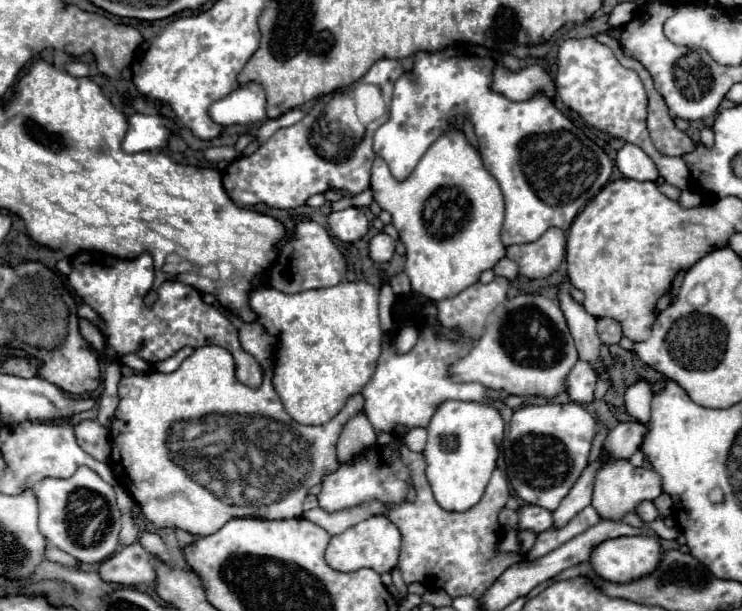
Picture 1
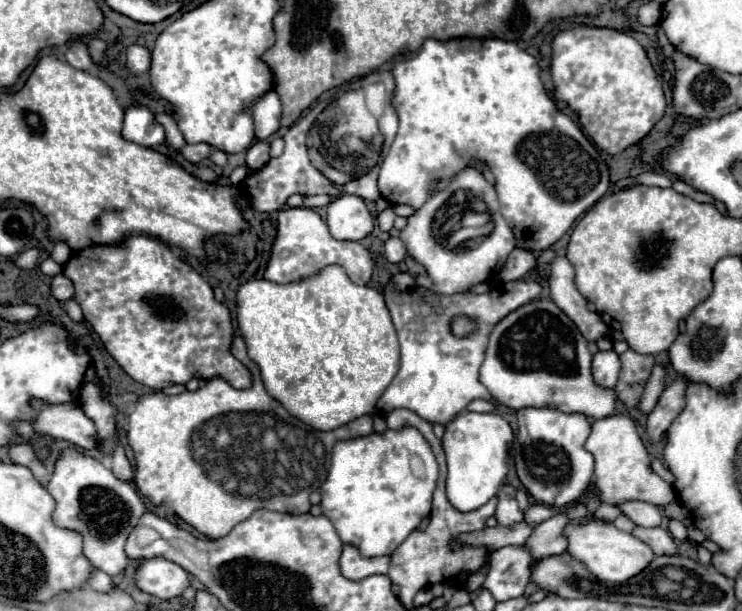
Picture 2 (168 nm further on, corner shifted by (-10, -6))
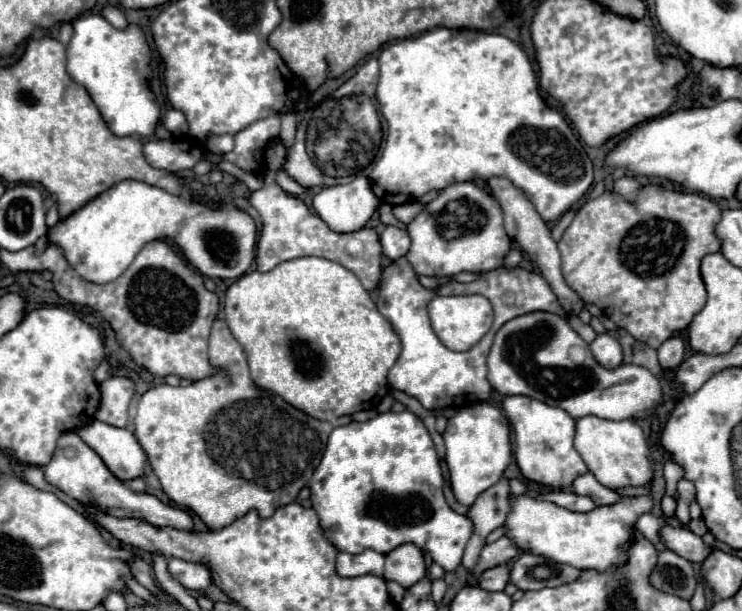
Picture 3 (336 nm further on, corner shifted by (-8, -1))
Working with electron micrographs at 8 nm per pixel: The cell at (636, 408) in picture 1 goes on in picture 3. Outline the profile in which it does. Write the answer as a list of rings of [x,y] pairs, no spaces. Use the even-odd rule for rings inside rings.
[[[681,333],[677,337],[671,337],[659,347],[659,365],[663,369],[675,369],[683,361],[683,355],[685,355],[685,341]]]

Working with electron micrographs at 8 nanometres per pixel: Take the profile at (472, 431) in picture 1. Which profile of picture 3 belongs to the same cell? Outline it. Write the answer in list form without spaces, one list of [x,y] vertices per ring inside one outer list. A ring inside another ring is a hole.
[[[487,401],[463,407],[455,417],[449,419],[443,433],[447,447],[447,467],[449,481],[455,499],[461,505],[473,505],[473,501],[491,485],[499,481],[505,467],[511,461],[511,431],[509,421],[501,409],[489,405]]]

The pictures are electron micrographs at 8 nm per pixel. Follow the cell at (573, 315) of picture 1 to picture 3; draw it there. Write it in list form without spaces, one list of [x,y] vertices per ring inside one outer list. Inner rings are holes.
[[[491,177],[487,181],[489,185],[489,191],[493,193],[493,197],[501,203],[501,209],[503,209],[503,215],[505,215],[505,231],[507,235],[513,237],[513,241],[523,249],[527,251],[527,255],[531,257],[531,261],[541,269],[541,275],[549,281],[549,287],[553,289],[553,293],[557,295],[561,307],[569,313],[569,315],[579,315],[585,307],[583,299],[565,283],[563,279],[563,273],[561,273],[561,255],[559,255],[559,249],[557,249],[557,243],[551,239],[551,231],[549,231],[549,225],[539,217],[539,213],[533,209],[533,205],[525,199],[525,195],[513,187],[511,181],[503,179],[503,177]]]

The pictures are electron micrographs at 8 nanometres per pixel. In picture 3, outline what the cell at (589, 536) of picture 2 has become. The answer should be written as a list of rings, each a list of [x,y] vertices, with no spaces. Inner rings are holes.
[[[525,495],[513,497],[513,507],[507,517],[507,535],[515,539],[515,543],[531,553],[549,557],[557,563],[567,563],[577,569],[593,569],[607,571],[611,567],[627,565],[629,551],[627,545],[635,541],[633,523],[645,511],[651,511],[651,497],[631,497],[621,503],[609,507],[595,507],[589,513],[575,513],[563,509],[555,503],[535,501]]]

